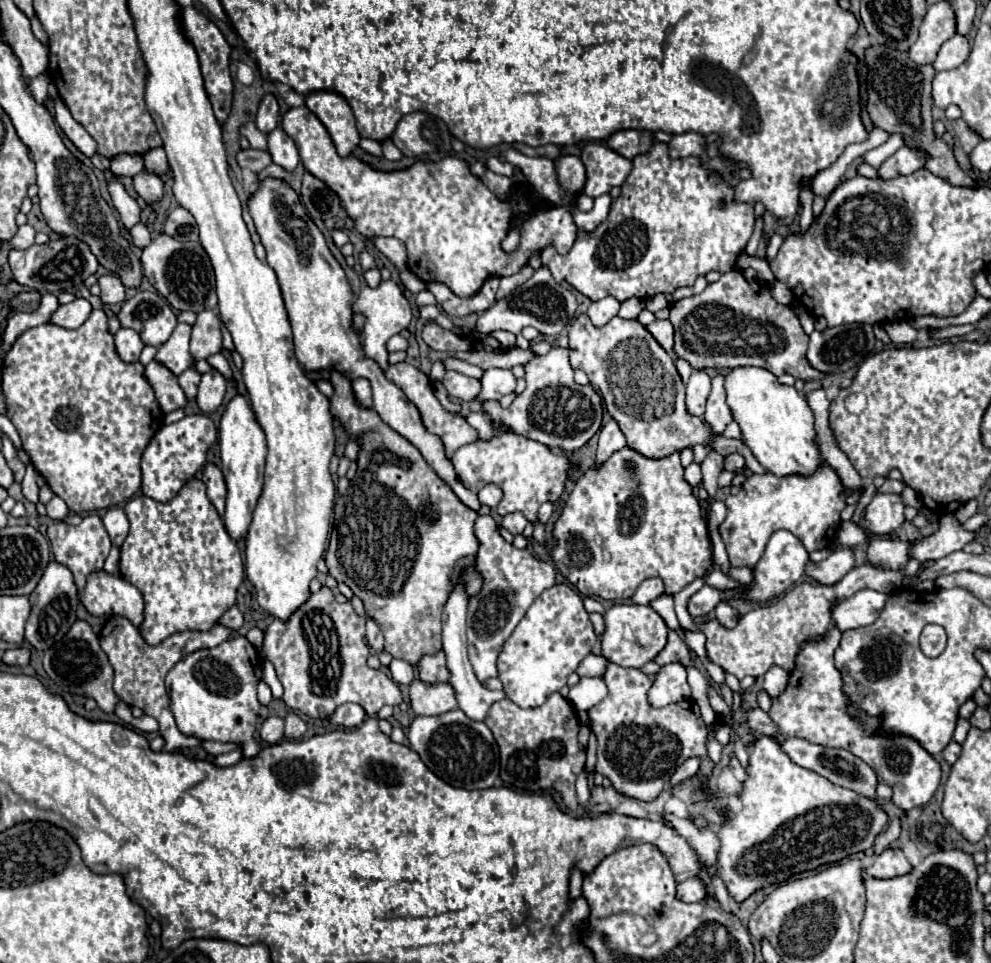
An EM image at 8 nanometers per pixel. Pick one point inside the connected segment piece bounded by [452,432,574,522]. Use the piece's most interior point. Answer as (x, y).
(530, 474)

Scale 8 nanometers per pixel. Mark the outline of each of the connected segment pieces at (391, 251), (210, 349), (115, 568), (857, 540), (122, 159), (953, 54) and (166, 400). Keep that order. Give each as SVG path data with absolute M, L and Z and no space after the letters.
M374 238L376 248L398 268L406 270L406 246L396 238Z
M214 310L198 312L190 338L190 352L194 360L208 358L220 350L222 350L222 332L218 314Z
M112 547L104 563L104 571L110 574L119 574L120 549Z
M843 521L838 528L836 542L840 546L848 546L848 548L854 548L856 544L862 544L866 542L866 534L864 530L860 530L854 522Z
M122 154L110 160L110 170L114 176L128 176L134 178L138 172L142 172L142 156L132 156L132 154Z
M956 34L954 38L950 38L948 42L942 44L936 60L934 60L934 70L940 72L940 70L952 70L952 68L958 68L970 54L970 46L968 46L968 40L960 34Z
M152 360L144 368L144 376L150 382L150 386L154 388L156 400L158 400L158 404L160 404L160 408L164 412L172 412L172 410L188 406L186 394L182 392L176 376L166 366L162 366L160 362Z

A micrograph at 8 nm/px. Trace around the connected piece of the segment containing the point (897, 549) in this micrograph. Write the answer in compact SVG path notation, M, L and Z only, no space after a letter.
M876 534L868 536L868 562L882 568L904 568L908 562L910 542L882 540Z

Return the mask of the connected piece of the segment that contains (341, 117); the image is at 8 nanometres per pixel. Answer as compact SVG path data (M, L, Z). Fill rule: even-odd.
M314 92L306 96L306 106L320 118L330 132L340 156L350 156L360 144L356 118L348 102L336 92Z

